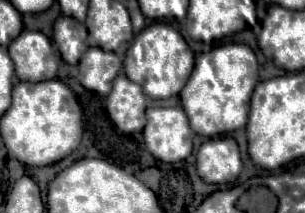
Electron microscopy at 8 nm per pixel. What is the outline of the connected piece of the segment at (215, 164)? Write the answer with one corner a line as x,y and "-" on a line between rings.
231,136
209,138
197,152
197,172
209,184
231,184
243,168
239,146

